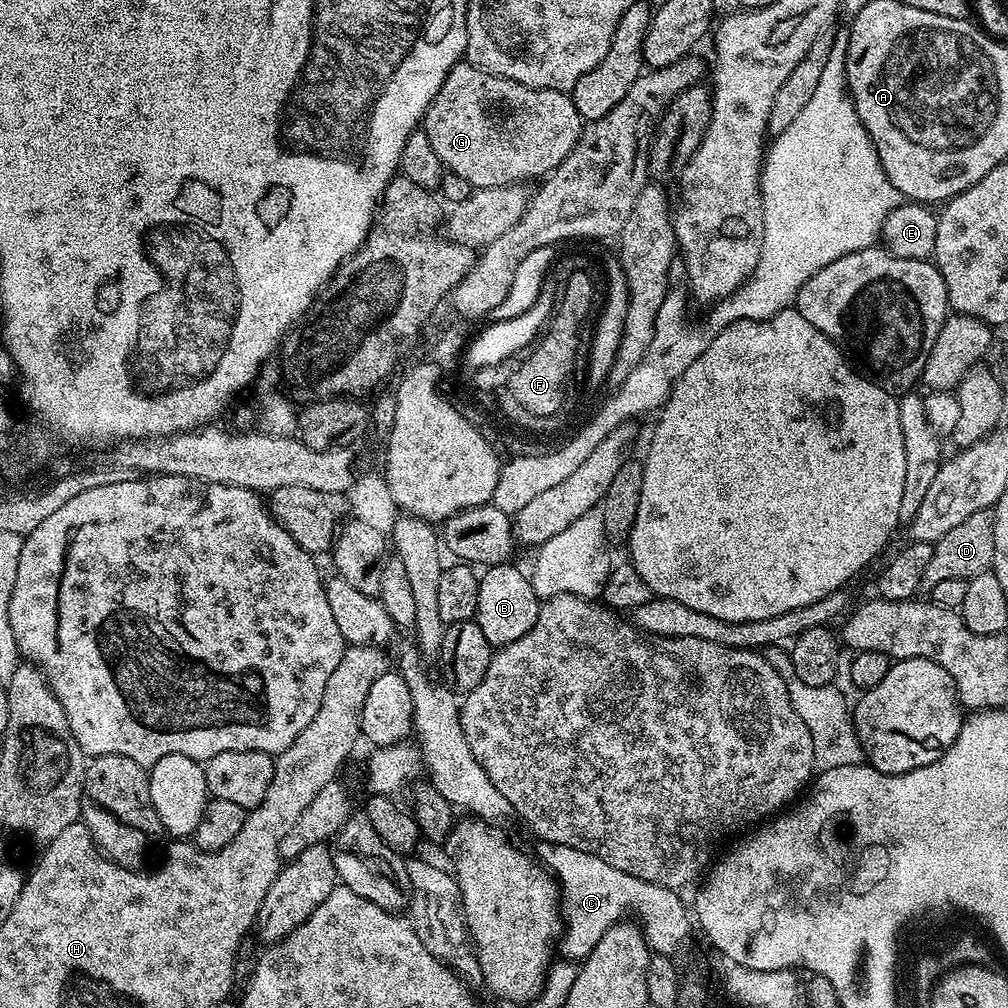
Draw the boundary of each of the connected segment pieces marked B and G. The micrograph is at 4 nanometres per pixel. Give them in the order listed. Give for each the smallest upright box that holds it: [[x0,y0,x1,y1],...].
[[475,563,542,646],[422,62,582,189]]

